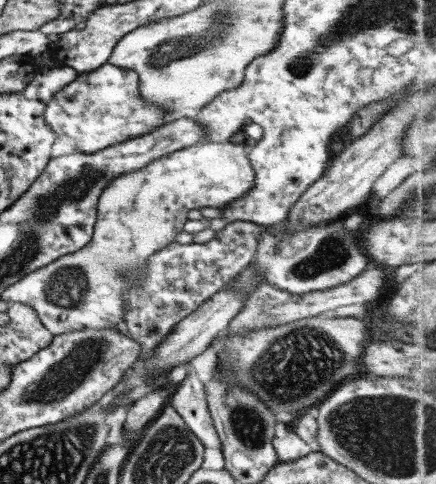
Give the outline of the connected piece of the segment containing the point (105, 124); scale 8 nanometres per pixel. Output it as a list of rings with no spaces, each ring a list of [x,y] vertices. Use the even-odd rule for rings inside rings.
[[[109,62],[90,72],[78,72],[77,77],[61,88],[49,101],[44,112],[45,123],[54,131],[56,137],[66,135],[74,140],[76,152],[95,153],[116,143],[123,143],[130,139],[141,137],[148,132],[169,122],[164,121],[165,111],[149,100],[142,97],[139,91],[140,81],[138,73],[133,70],[111,65]]]

